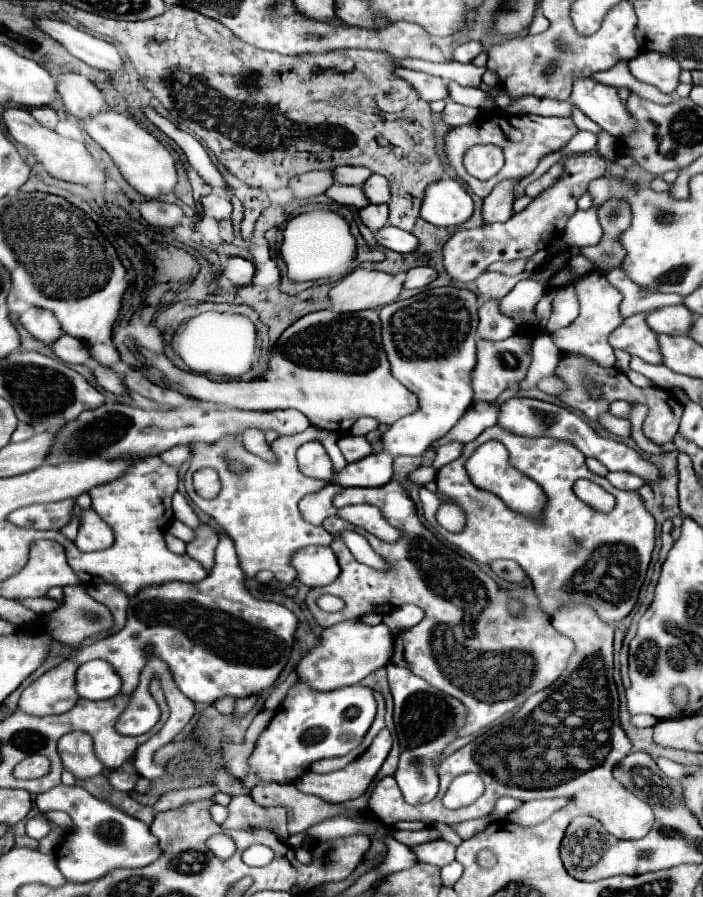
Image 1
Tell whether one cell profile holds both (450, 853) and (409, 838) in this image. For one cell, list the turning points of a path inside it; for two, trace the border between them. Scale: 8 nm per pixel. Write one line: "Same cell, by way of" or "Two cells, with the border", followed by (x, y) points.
Two cells, with the border (412, 848), (422, 843), (428, 842), (431, 839), (441, 838)

